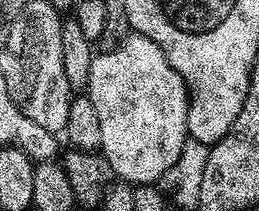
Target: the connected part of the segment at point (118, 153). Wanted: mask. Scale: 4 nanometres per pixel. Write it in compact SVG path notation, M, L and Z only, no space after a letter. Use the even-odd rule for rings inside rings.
M139 33L130 35L122 46L94 57L87 96L99 112L103 132L100 153L111 164L114 175L123 182L148 186L160 183L167 168L183 152L189 96L184 80L171 68L161 49Z

